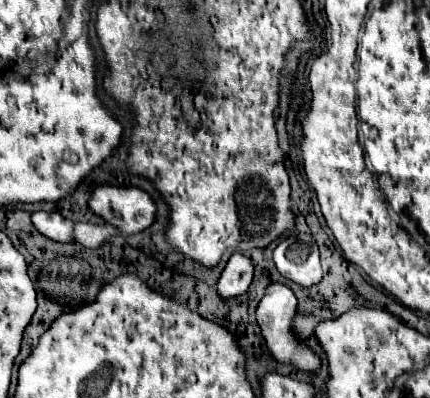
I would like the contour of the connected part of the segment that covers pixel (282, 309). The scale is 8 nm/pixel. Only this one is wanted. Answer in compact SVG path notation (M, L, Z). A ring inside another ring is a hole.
M269 284L267 290L265 290L263 300L257 306L257 322L261 326L263 338L267 340L267 346L279 362L293 364L303 372L313 372L321 366L321 360L313 354L313 350L309 346L305 346L301 340L295 338L293 328L291 328L295 314L297 314L297 298L295 298L293 290L287 288L285 284Z

